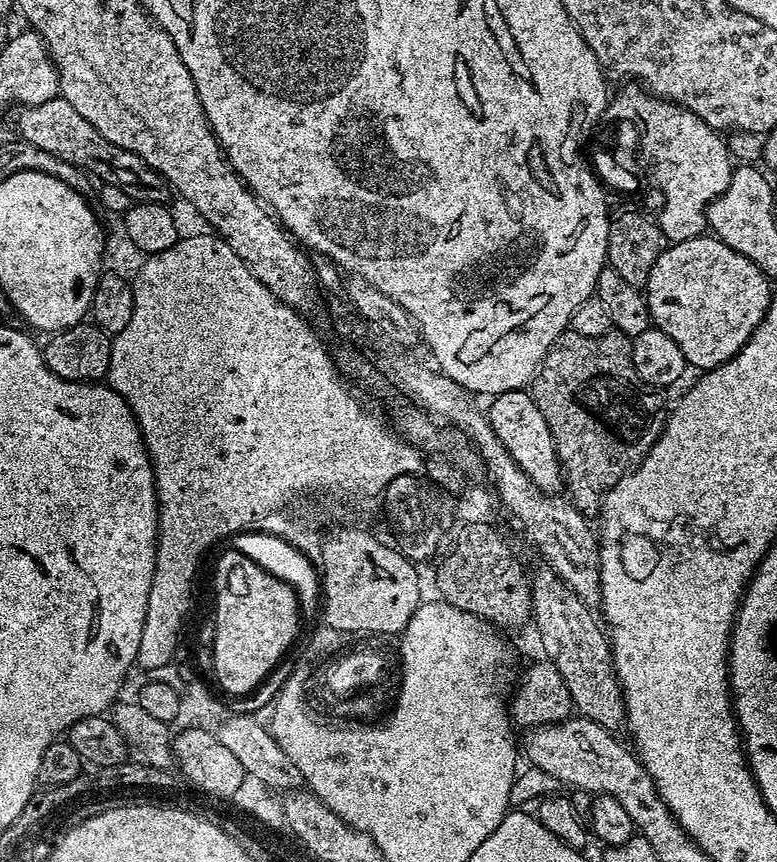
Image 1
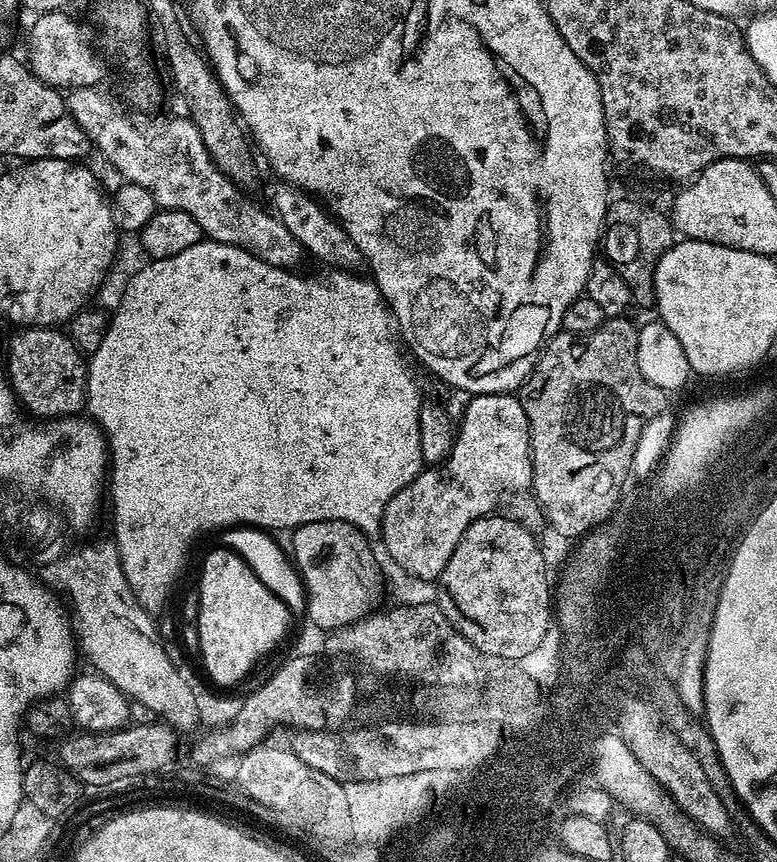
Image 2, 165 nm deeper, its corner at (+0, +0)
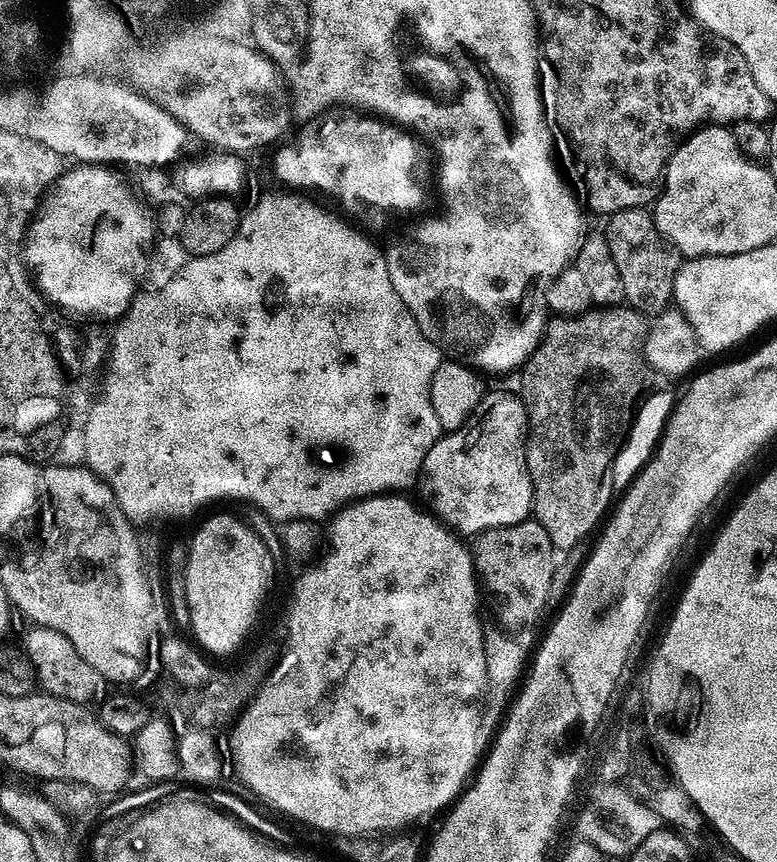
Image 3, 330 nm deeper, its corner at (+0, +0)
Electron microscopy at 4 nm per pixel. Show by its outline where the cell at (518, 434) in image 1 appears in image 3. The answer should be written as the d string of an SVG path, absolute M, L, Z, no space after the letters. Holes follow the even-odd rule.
M485 391L464 425L453 432L443 433L440 440L430 446L430 454L426 454L418 488L428 495L427 507L432 515L464 538L475 538L491 528L510 526L529 519L533 511L532 479L526 462L527 435L528 415L519 395L515 391Z

